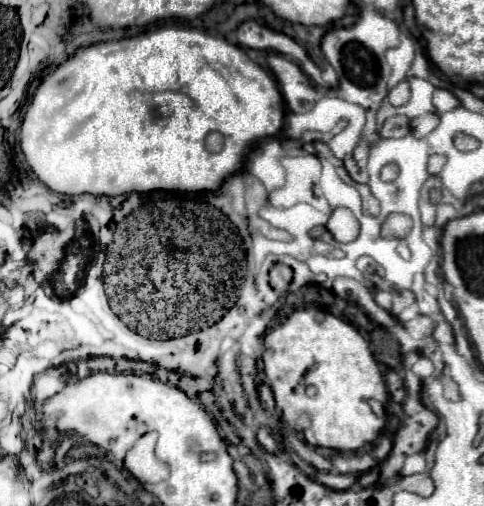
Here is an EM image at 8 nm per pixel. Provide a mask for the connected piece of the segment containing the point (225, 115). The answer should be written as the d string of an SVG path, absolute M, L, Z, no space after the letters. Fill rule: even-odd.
M162 27L150 33L142 33L136 37L120 39L120 41L106 41L96 43L84 49L78 49L66 63L58 65L50 75L44 77L40 87L36 89L32 103L26 111L22 133L20 133L20 145L22 153L26 155L28 165L36 173L40 181L44 181L52 191L66 193L66 195L80 195L80 193L92 193L92 195L122 195L122 193L148 193L156 189L164 191L216 191L222 181L236 173L242 165L242 157L248 145L252 145L258 139L272 137L280 131L284 123L284 99L278 89L278 83L274 81L272 73L268 73L264 67L254 63L246 51L238 45L228 43L224 37L212 37L204 33L202 29L194 27ZM210 135L220 135L218 145L210 145Z

